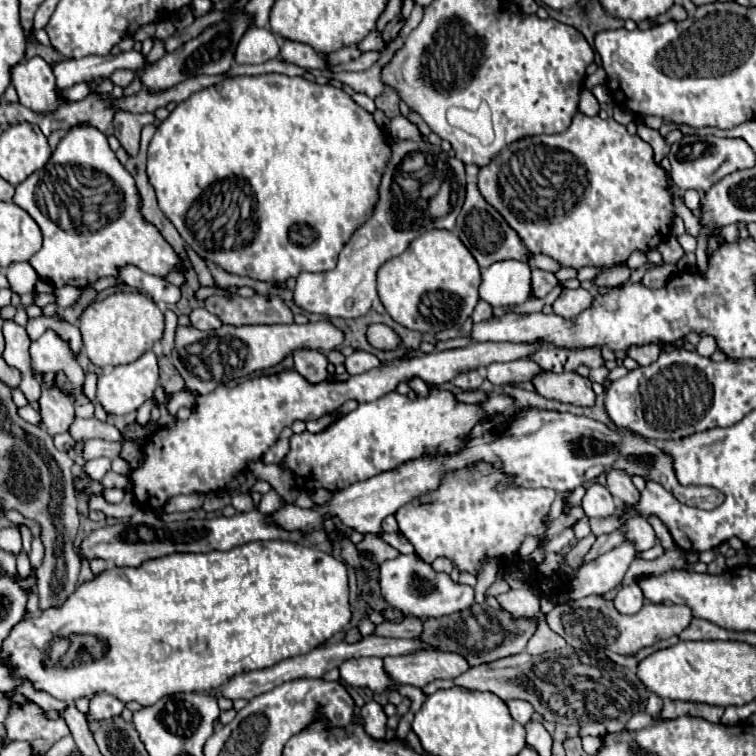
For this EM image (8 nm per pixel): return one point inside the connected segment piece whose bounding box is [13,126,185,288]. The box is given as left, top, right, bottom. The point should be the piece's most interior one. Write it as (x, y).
(96, 226)

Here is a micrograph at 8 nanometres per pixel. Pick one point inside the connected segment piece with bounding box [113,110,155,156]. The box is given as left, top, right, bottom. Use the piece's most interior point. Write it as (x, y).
(128, 126)

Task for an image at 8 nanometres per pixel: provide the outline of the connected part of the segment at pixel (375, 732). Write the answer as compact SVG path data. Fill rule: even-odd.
M371 700L367 704L361 706L361 716L365 722L365 732L377 740L385 738L385 730L387 730L387 716L383 712L383 708Z

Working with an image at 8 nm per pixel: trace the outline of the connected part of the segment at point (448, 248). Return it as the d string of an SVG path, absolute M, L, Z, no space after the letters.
M429 230L421 234L409 244L403 254L387 260L377 274L377 292L389 316L405 328L427 334L437 334L441 330L461 326L473 314L473 308L479 302L479 284L481 272L477 262L473 260L473 254L465 248L465 244L461 244L459 236L451 230Z

